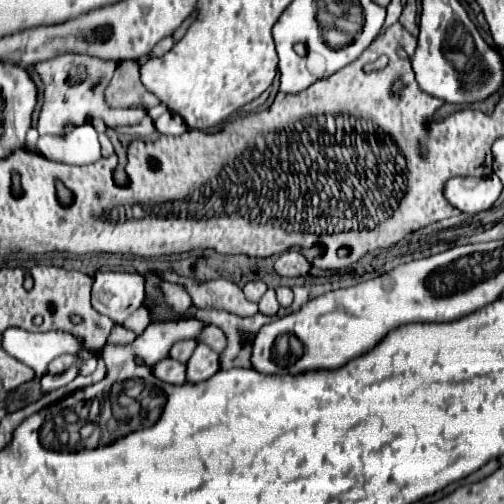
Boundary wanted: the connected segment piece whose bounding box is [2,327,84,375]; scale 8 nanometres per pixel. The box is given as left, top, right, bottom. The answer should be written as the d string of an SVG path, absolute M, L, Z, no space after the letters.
M17 327L8 328L2 336L2 347L6 353L14 355L38 375L48 371L48 365L60 355L76 355L84 349L84 345L66 331L46 331L32 333Z

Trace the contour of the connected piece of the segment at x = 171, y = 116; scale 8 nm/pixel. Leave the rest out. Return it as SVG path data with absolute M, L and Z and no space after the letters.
M165 112L154 121L156 129L164 135L178 136L187 131L188 127L184 120L176 113Z

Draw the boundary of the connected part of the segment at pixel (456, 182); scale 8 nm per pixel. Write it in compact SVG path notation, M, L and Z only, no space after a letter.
M496 175L490 177L456 177L446 183L446 199L464 213L480 213L494 205L500 197L502 183Z

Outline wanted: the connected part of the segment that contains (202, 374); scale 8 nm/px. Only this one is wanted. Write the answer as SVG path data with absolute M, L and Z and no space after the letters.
M198 345L194 355L190 357L190 361L186 363L186 381L190 383L200 383L206 381L208 377L212 377L220 365L218 365L218 353L212 351L206 345Z

